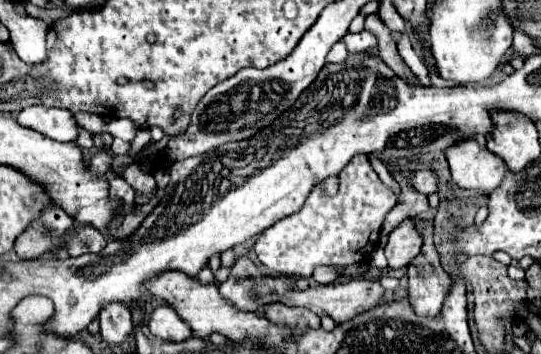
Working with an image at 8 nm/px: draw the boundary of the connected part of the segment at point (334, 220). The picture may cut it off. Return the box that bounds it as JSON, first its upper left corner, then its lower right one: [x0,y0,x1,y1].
[254,156,396,278]

